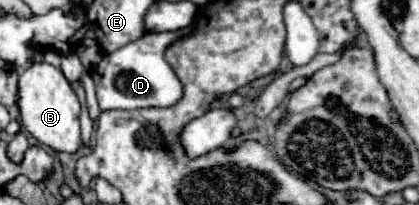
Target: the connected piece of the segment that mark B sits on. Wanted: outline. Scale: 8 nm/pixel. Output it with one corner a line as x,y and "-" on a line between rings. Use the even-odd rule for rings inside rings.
34,63
30,69
20,73
18,81
18,109
22,115
22,125
26,131
38,139
40,143
48,145
56,153
76,153
82,145
80,139
80,101
70,85
70,81
62,75
58,67
52,67
48,63

